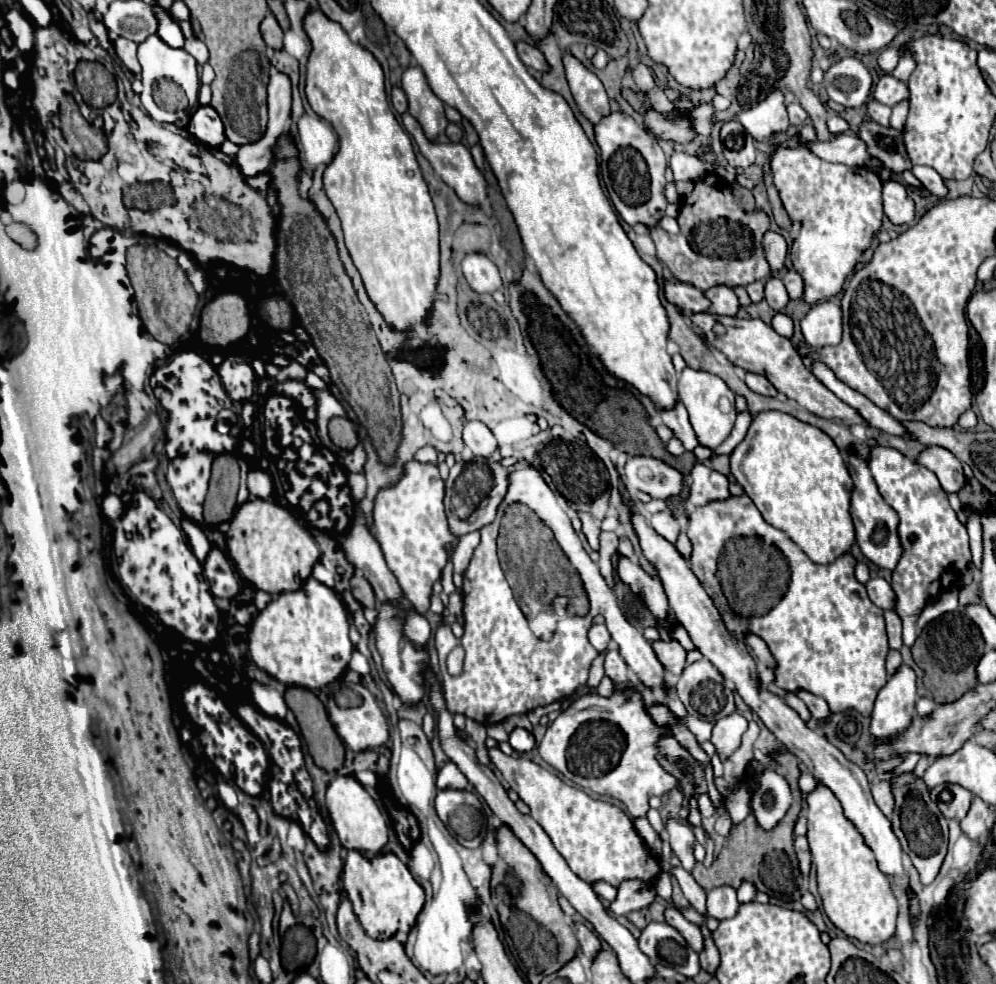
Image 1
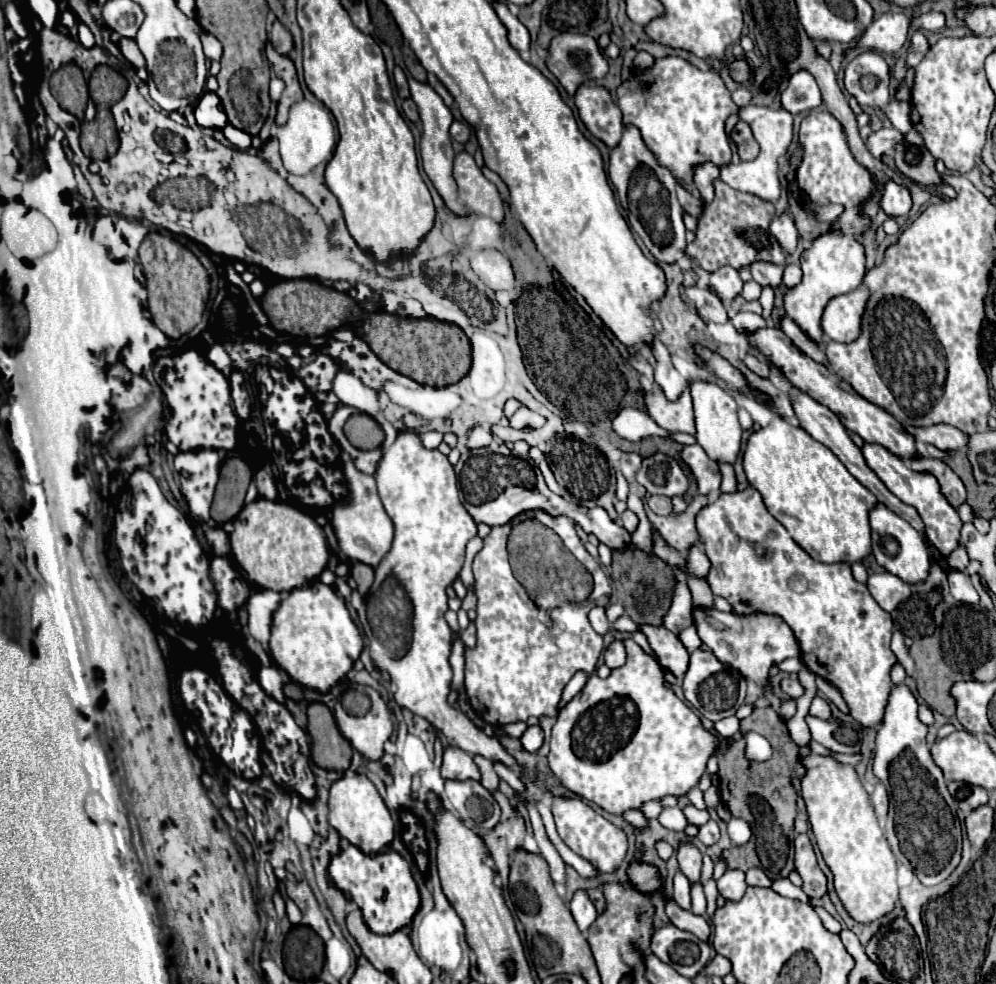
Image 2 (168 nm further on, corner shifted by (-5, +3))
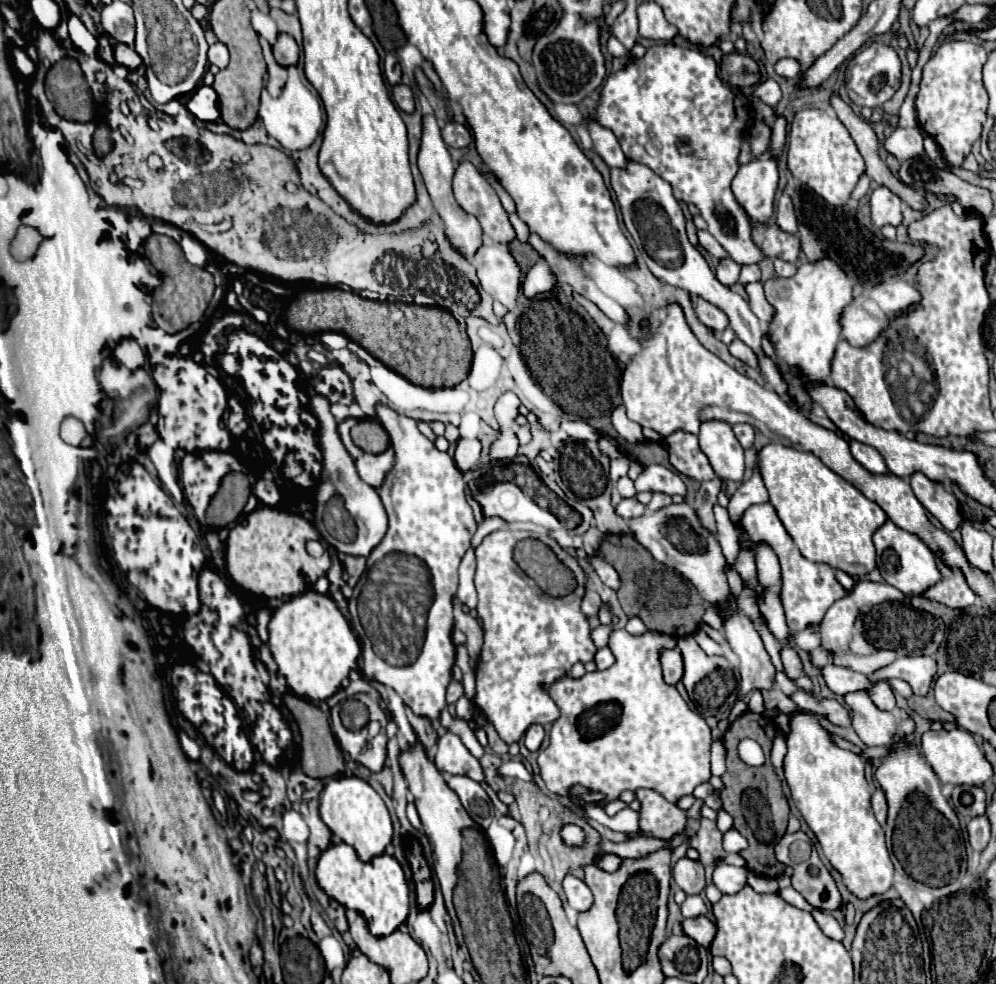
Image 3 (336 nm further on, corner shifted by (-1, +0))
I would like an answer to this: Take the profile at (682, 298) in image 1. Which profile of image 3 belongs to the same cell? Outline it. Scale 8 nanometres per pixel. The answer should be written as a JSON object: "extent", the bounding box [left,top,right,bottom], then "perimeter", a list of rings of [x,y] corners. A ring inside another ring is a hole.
{"extent":[696,298,722,332],"perimeter":[[[698,298],[696,300],[696,316],[704,326],[708,326],[716,332],[722,332],[722,310],[716,308],[714,304]]]}

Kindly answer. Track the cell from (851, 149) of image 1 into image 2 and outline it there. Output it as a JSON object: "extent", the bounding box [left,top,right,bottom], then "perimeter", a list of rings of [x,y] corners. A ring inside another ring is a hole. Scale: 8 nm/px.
{"extent":[864,127,902,157],"perimeter":[[[888,127],[888,129],[880,129],[876,133],[870,133],[864,143],[866,143],[868,151],[874,157],[882,157],[884,153],[890,153],[900,139],[902,139],[902,133],[892,129],[892,127]]]}

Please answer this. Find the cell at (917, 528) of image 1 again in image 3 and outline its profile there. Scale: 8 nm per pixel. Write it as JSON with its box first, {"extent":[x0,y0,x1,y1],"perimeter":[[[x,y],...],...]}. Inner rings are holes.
{"extent":[850,440,888,474],"perimeter":[[[850,440],[850,452],[852,452],[852,456],[854,456],[868,472],[872,472],[872,474],[886,474],[886,472],[888,472],[882,454],[880,454],[876,448],[872,448],[872,446],[868,446],[868,444],[862,444],[862,442],[858,442],[858,440]]]}

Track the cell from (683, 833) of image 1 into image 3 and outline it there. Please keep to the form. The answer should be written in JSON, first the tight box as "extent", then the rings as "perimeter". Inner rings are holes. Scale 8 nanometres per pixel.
{"extent":[674,858,706,894],"perimeter":[[[682,858],[674,864],[674,882],[686,892],[686,894],[700,894],[706,886],[704,878],[704,866],[700,862],[694,862],[690,858]]]}

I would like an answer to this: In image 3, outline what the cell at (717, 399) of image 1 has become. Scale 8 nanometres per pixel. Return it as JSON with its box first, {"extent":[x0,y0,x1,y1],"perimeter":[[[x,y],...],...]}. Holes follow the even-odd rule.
{"extent":[698,422,744,482],"perimeter":[[[704,422],[698,438],[702,452],[708,456],[714,472],[722,480],[740,482],[744,478],[744,450],[728,422]]]}

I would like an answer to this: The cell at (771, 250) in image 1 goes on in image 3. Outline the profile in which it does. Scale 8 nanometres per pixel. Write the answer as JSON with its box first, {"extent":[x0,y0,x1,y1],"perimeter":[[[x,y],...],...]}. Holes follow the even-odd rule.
{"extent":[776,194,796,232],"perimeter":[[[782,194],[780,196],[776,216],[778,216],[778,226],[782,230],[796,232],[796,212],[794,212],[794,206],[792,206],[792,200],[790,200],[788,194]]]}

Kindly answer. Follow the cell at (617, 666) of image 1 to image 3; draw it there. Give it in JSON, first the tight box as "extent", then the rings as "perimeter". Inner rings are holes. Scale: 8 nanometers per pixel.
{"extent":[594,648,614,670],"perimeter":[[[600,648],[596,652],[596,656],[594,656],[594,662],[596,662],[598,670],[606,670],[606,668],[610,668],[614,664],[614,654],[610,652],[610,648]]]}

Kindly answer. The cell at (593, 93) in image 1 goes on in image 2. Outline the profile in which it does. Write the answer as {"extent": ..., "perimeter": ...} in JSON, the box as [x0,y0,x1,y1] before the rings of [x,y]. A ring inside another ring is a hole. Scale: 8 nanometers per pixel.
{"extent":[574,85,622,147],"perimeter":[[[580,85],[574,97],[580,119],[588,131],[608,147],[616,147],[622,135],[622,111],[606,87]]]}

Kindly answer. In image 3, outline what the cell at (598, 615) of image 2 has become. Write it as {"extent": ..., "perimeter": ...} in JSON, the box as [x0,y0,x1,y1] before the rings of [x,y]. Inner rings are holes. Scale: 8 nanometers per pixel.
{"extent":[582,588,602,616],"perimeter":[[[586,588],[586,594],[584,594],[584,598],[582,598],[582,612],[584,612],[586,616],[596,616],[600,604],[602,604],[602,600],[600,600],[598,592]]]}

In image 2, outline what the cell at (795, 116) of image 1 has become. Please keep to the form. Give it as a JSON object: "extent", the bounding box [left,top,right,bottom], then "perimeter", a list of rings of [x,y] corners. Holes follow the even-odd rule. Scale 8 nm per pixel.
{"extent":[782,71,822,115],"perimeter":[[[798,71],[792,75],[788,89],[782,93],[782,107],[788,109],[792,115],[802,111],[812,111],[820,107],[822,97],[814,77],[808,71]]]}

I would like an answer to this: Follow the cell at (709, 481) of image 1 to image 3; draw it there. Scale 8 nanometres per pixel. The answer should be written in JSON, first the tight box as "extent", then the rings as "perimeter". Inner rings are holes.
{"extent":[666,432,716,480],"perimeter":[[[674,432],[666,438],[670,448],[670,464],[694,480],[712,480],[716,478],[706,454],[698,448],[698,436],[690,432]]]}

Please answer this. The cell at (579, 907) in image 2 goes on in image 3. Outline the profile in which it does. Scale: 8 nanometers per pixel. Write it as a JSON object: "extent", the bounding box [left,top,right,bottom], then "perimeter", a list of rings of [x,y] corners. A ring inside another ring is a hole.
{"extent":[564,874,592,912],"perimeter":[[[568,874],[568,876],[564,878],[564,892],[566,892],[568,904],[570,904],[574,910],[584,912],[584,910],[590,908],[590,904],[592,904],[592,892],[590,892],[590,888],[588,888],[582,880],[578,880],[576,876]]]}

